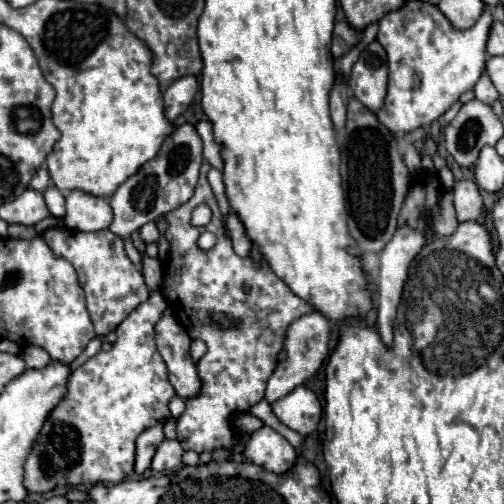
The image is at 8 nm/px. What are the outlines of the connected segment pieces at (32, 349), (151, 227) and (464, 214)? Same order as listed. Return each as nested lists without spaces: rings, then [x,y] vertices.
[[[25,346],[21,350],[21,358],[25,360],[27,368],[35,368],[35,370],[45,368],[51,362],[49,354],[43,348],[39,348],[39,346]]]
[[[147,222],[141,230],[141,238],[149,244],[149,242],[157,242],[159,240],[159,230],[157,230],[157,226],[155,226],[155,222]]]
[[[457,180],[453,184],[453,204],[459,222],[475,220],[483,210],[483,200],[477,184],[473,180]]]

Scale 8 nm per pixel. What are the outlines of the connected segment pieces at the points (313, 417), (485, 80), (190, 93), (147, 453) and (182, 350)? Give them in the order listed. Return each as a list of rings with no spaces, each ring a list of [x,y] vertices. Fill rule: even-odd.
[[[307,386],[293,388],[287,396],[271,404],[271,410],[281,424],[301,434],[311,434],[321,420],[321,404]]]
[[[485,72],[481,74],[481,78],[479,78],[479,82],[475,84],[473,90],[475,90],[475,98],[483,100],[485,104],[493,104],[499,98],[499,92],[495,90],[495,86],[491,84],[491,80],[489,80],[489,76]]]
[[[183,76],[175,80],[175,84],[171,84],[167,90],[163,90],[163,104],[165,104],[167,120],[175,122],[175,118],[181,116],[189,108],[195,92],[197,92],[195,76]]]
[[[159,422],[155,428],[147,428],[137,438],[137,448],[135,448],[135,474],[143,474],[151,466],[151,458],[157,450],[157,446],[165,440],[163,436],[163,422]]]
[[[166,309],[161,320],[155,324],[157,350],[169,368],[169,380],[183,400],[195,398],[201,392],[201,380],[195,364],[189,358],[191,340],[187,330],[170,309]]]

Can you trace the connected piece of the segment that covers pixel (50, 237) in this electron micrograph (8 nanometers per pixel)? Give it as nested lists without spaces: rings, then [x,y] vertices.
[[[51,228],[43,232],[43,238],[57,256],[67,258],[77,270],[79,284],[83,286],[87,296],[87,310],[99,336],[113,332],[139,304],[143,304],[149,298],[149,288],[145,286],[141,272],[127,258],[123,240],[113,232],[99,230],[83,234],[71,232],[69,228]]]

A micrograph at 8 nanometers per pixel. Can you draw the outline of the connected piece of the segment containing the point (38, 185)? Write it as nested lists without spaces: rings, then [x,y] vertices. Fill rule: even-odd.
[[[41,168],[41,170],[33,176],[29,188],[31,188],[31,190],[37,190],[37,192],[45,192],[47,186],[49,186],[49,172],[47,172],[45,168]]]

